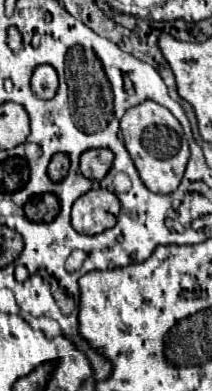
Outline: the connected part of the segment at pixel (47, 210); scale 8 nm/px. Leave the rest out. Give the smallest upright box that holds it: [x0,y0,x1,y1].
[24,193,60,221]

